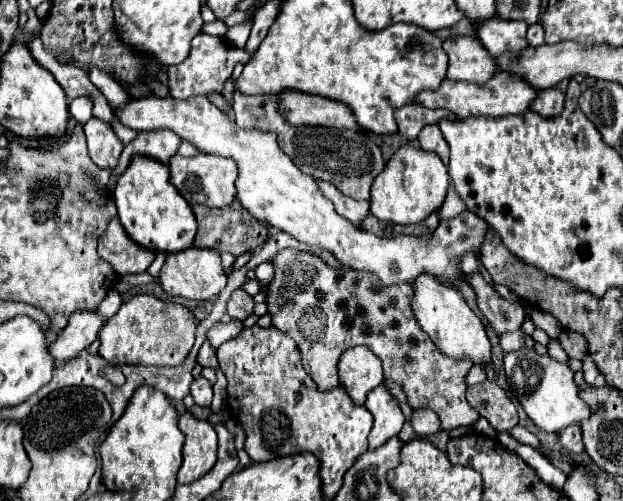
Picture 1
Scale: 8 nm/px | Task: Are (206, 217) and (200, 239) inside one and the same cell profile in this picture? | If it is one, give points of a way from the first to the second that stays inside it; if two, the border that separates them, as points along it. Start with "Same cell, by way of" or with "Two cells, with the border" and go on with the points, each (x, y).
Same cell, by way of (206, 228)

